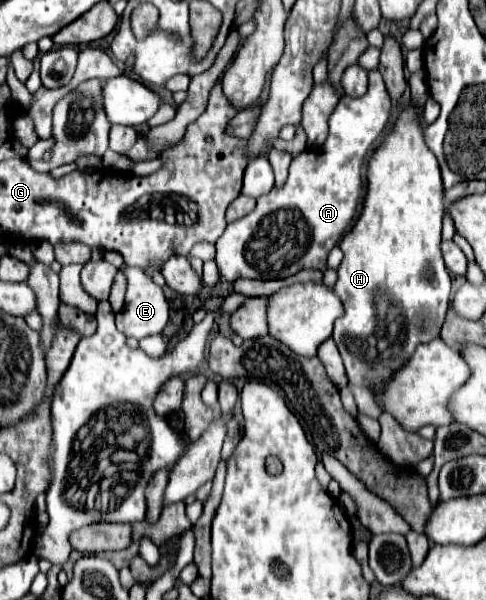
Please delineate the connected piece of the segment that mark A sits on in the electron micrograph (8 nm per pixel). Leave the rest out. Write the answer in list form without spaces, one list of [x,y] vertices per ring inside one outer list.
[[[377,70],[368,71],[368,91],[360,98],[344,95],[330,118],[328,138],[318,150],[305,150],[290,164],[290,176],[282,190],[270,190],[258,198],[256,208],[246,216],[226,226],[224,234],[216,242],[216,264],[220,274],[234,282],[236,278],[260,278],[278,280],[300,272],[302,268],[326,270],[326,256],[338,244],[338,240],[352,228],[358,214],[358,200],[362,196],[362,166],[378,140],[386,132],[390,114],[390,94]]]

